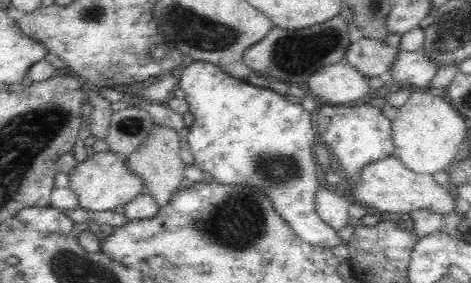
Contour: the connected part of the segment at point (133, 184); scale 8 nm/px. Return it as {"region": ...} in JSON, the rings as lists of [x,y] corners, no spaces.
{"region":[[[89,153],[84,162],[80,162],[67,173],[68,190],[75,192],[80,209],[91,212],[113,211],[117,206],[125,206],[127,202],[134,200],[142,184],[141,178],[132,174],[125,165],[125,158],[116,154]]]}

